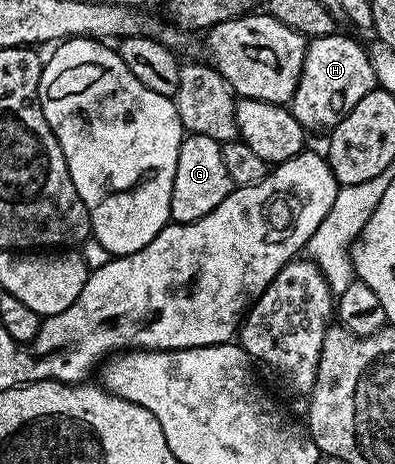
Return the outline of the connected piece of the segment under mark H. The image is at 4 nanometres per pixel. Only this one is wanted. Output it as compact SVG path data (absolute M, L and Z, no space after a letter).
M334 33L319 38L312 38L307 45L301 77L293 93L289 110L297 117L304 132L323 131L330 133L365 97L365 93L376 90L375 73L371 57L366 46L362 47L355 39L347 35Z

